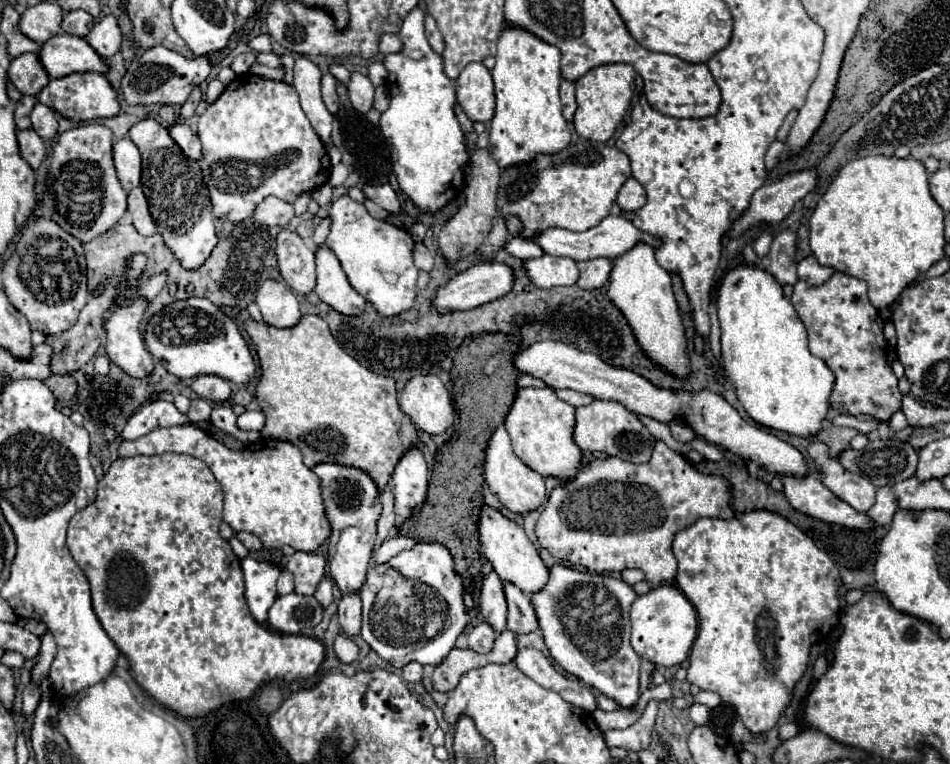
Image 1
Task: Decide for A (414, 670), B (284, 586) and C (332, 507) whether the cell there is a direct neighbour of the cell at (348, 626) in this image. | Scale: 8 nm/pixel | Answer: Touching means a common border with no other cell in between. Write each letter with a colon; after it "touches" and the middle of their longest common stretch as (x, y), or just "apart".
A: apart
B: apart
C: touches (350, 592)

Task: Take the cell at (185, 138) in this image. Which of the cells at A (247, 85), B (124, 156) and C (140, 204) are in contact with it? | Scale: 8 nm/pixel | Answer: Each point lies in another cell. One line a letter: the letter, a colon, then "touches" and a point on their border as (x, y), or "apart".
A: touches (201, 146)
B: apart
C: apart

